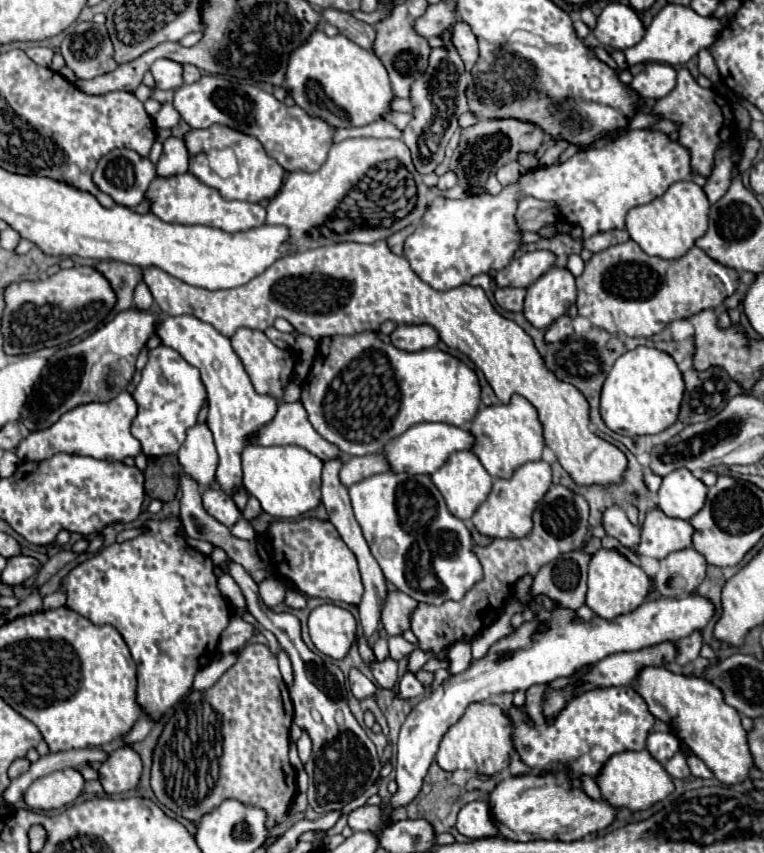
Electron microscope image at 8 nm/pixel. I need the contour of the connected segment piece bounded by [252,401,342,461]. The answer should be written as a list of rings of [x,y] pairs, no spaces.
[[[282,403],[274,421],[262,427],[262,431],[252,439],[258,445],[298,445],[308,449],[322,461],[332,461],[338,457],[342,461],[342,451],[320,437],[308,421],[302,403]]]

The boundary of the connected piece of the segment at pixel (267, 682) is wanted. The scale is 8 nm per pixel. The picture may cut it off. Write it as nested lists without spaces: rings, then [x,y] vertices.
[[[248,643],[236,651],[236,663],[216,681],[208,691],[192,691],[166,721],[162,735],[152,753],[150,787],[156,799],[174,811],[178,817],[188,819],[198,827],[198,821],[214,811],[224,799],[236,799],[244,805],[254,805],[266,811],[266,829],[282,825],[296,795],[296,769],[290,765],[290,726],[292,725],[292,701],[288,687],[278,671],[278,661],[262,643]]]

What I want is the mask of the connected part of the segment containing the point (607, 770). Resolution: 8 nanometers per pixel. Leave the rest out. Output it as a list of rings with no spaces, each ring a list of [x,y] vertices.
[[[644,749],[644,751],[626,751],[626,753],[618,753],[614,755],[604,769],[600,771],[600,775],[596,777],[596,783],[604,795],[604,799],[614,807],[628,807],[630,811],[644,811],[654,807],[656,803],[664,801],[672,791],[674,791],[674,783],[672,777],[666,773],[666,769]]]

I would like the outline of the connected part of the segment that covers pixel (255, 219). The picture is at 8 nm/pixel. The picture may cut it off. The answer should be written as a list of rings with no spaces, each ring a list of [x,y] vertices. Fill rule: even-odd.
[[[174,175],[168,179],[156,177],[146,191],[146,197],[152,201],[152,213],[158,215],[162,221],[168,223],[182,223],[182,225],[208,225],[222,231],[248,231],[260,227],[266,219],[266,209],[258,203],[248,201],[226,201],[220,193],[212,187],[200,183],[194,175]]]

